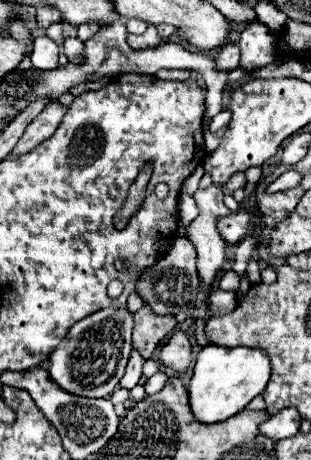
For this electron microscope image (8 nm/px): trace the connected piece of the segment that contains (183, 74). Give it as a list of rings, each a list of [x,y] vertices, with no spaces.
[[[158,70],[156,76],[160,80],[188,80],[190,70]]]

